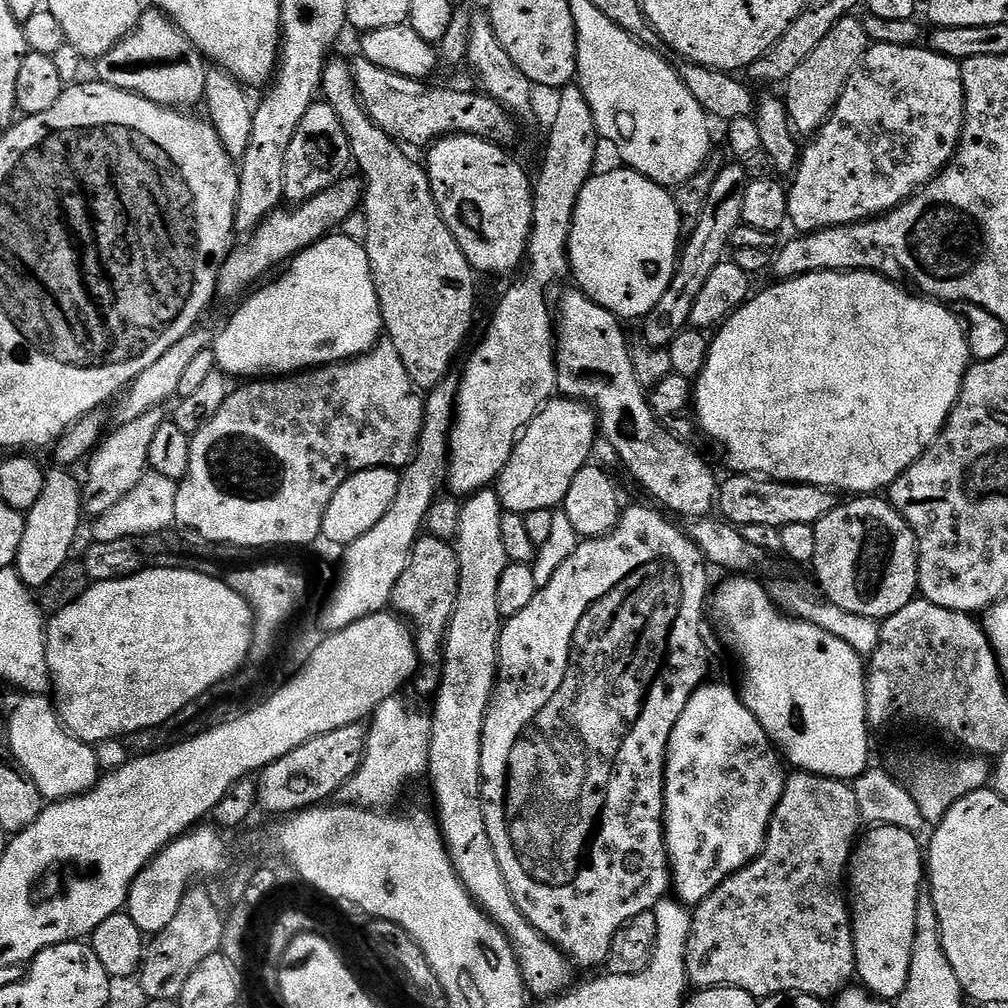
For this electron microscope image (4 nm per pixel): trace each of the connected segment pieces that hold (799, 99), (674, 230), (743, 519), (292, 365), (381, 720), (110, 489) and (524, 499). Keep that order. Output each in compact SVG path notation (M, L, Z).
M855 15L843 16L834 26L834 30L830 30L830 34L826 34L821 44L810 53L810 58L806 58L806 62L802 62L802 66L798 66L794 74L790 74L783 89L785 92L782 92L782 99L788 107L791 127L801 137L804 135L804 138L808 138L819 132L831 118L837 102L842 98L846 82L860 65L860 59L867 54L869 47L870 41L863 19Z
M619 167L613 172L597 171L588 177L586 186L582 186L570 226L568 266L571 279L576 279L573 280L575 287L586 293L594 303L610 310L621 321L639 321L658 306L658 298L666 294L674 278L682 247L682 221L676 197L669 189L648 180L633 168Z
M732 474L729 477L718 488L718 512L720 508L719 515L736 526L766 526L778 529L795 524L815 526L838 503L837 493L813 484L786 484L747 474Z
M343 234L323 236L317 244L293 256L280 274L273 284L257 287L229 318L228 325L215 333L214 351L219 371L232 378L279 378L364 356L382 338L384 319L363 243Z
M397 694L386 699L375 709L367 729L366 750L363 754L362 766L348 782L343 784L336 798L339 803L346 806L382 810L401 794L410 780L416 779L419 774L422 776L427 773L430 742L433 736L431 711L414 700L408 700L404 694Z
M160 410L147 412L142 414L142 418L134 418L134 422L121 424L114 428L114 432L109 431L104 439L97 444L86 464L88 477L83 477L82 480L82 508L87 515L89 512L89 517L95 518L114 510L114 506L118 506L118 502L122 502L122 498L126 498L126 494L130 494L130 490L134 490L134 486L138 486L138 482L149 471L150 441L158 431L158 426L163 424L166 419L165 413L162 413L163 411Z
M553 398L541 408L540 413L528 423L522 435L516 441L516 448L510 454L506 466L500 471L498 491L500 502L505 512L544 512L561 507L566 498L566 490L570 490L570 482L574 482L574 474L582 470L585 464L593 459L592 447L598 444L598 417L583 400Z

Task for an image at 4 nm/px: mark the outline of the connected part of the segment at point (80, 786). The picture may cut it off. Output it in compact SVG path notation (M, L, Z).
M16 694L13 697L6 709L6 744L30 774L45 801L69 800L72 796L89 792L102 775L97 749L79 740L64 727L55 703L47 695Z

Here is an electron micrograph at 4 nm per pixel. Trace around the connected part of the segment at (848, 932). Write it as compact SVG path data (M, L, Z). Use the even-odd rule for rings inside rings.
M793 771L785 779L782 798L770 818L770 826L766 834L764 849L756 859L746 867L738 870L730 878L726 878L701 904L695 905L692 912L690 938L686 942L686 970L688 982L693 989L737 988L746 990L751 996L763 998L777 996L783 992L801 992L821 998L835 998L853 983L856 976L856 955L854 954L854 938L852 937L852 914L850 896L846 891L846 873L854 851L854 845L862 832L860 818L860 797L851 783L843 780L831 780L828 776L816 776L813 772Z

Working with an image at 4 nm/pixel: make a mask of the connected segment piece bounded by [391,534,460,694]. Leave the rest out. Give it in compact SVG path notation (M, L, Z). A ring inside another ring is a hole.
M421 535L416 545L412 547L412 556L408 560L406 570L402 570L402 578L398 578L394 586L391 607L401 617L406 618L414 633L416 655L419 663L423 665L419 669L418 680L420 676L420 688L428 694L435 693L440 686L441 669L437 665L444 659L442 645L448 634L452 612L456 609L459 585L460 567L455 547L442 538ZM432 664L436 664L436 668Z

